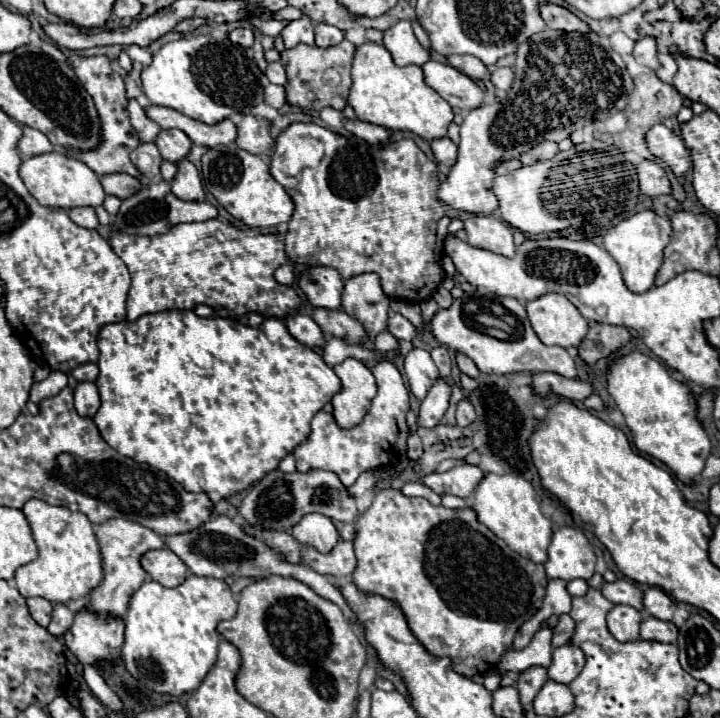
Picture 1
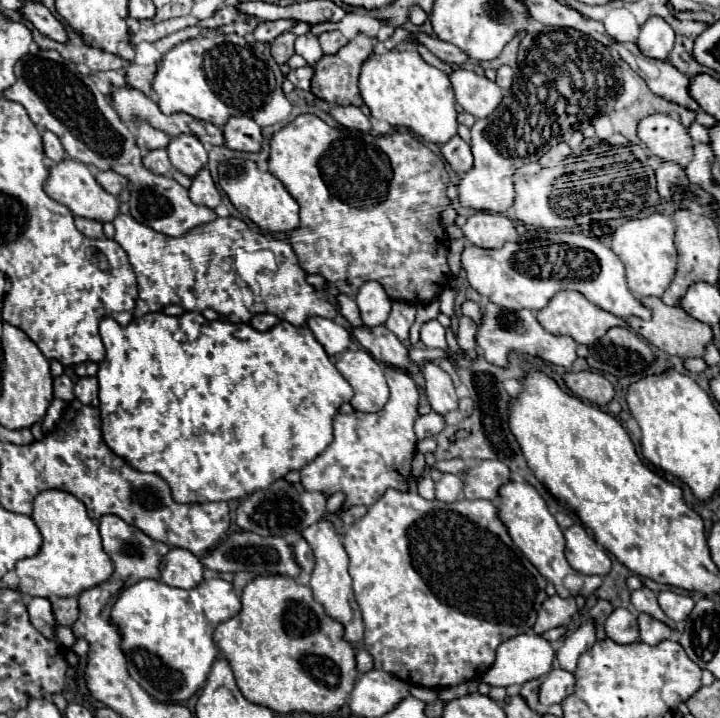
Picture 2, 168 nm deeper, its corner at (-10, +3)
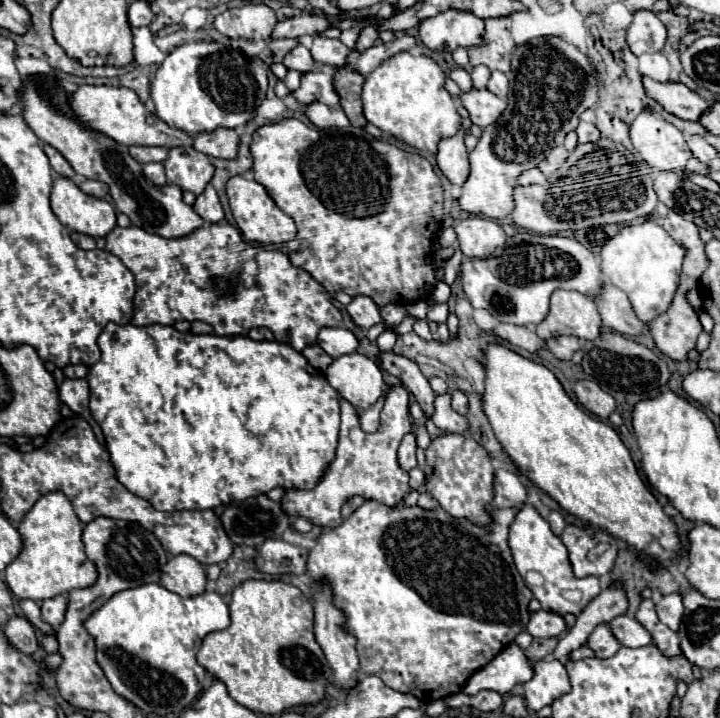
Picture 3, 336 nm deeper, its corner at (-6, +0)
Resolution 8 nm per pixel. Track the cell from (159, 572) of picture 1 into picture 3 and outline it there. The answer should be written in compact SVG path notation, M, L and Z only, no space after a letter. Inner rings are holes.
M180 554L162 568L160 584L178 596L198 596L206 590L206 574L198 560Z

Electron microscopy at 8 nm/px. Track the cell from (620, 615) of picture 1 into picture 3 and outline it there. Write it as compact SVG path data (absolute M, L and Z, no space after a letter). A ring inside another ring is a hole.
M602 624L602 626L596 626L594 632L588 636L588 642L586 642L588 648L594 650L594 656L596 658L610 658L618 652L620 644L618 640L614 638L614 634L610 634L610 626L608 624Z

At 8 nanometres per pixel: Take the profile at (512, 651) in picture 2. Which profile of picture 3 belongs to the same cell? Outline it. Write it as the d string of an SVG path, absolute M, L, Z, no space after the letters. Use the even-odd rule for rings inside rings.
M516 644L506 646L498 658L488 662L482 670L474 672L474 676L462 688L464 694L478 694L480 690L494 690L500 694L508 694L516 684L524 684L532 678L532 662L526 658L524 650Z

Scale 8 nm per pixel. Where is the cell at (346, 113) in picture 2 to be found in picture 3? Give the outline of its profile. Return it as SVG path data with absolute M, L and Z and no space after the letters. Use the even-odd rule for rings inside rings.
M322 102L308 104L304 114L318 128L346 128L346 126L350 126L350 120L346 118L346 114L340 108L330 108Z

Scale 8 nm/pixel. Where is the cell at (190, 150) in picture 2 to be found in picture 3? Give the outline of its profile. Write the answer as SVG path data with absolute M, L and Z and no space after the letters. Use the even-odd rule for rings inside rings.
M172 148L168 152L168 160L164 162L166 178L170 184L180 186L182 190L190 190L196 196L204 192L206 184L214 176L214 166L210 158L202 152L190 148Z

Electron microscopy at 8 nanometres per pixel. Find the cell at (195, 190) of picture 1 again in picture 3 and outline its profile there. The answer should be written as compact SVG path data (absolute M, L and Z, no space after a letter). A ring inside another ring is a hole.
M212 184L206 186L206 190L196 198L194 210L202 216L202 220L206 220L206 222L210 222L210 224L222 222L224 210L222 210L222 206L220 206L218 194L216 194L216 190L212 188Z

